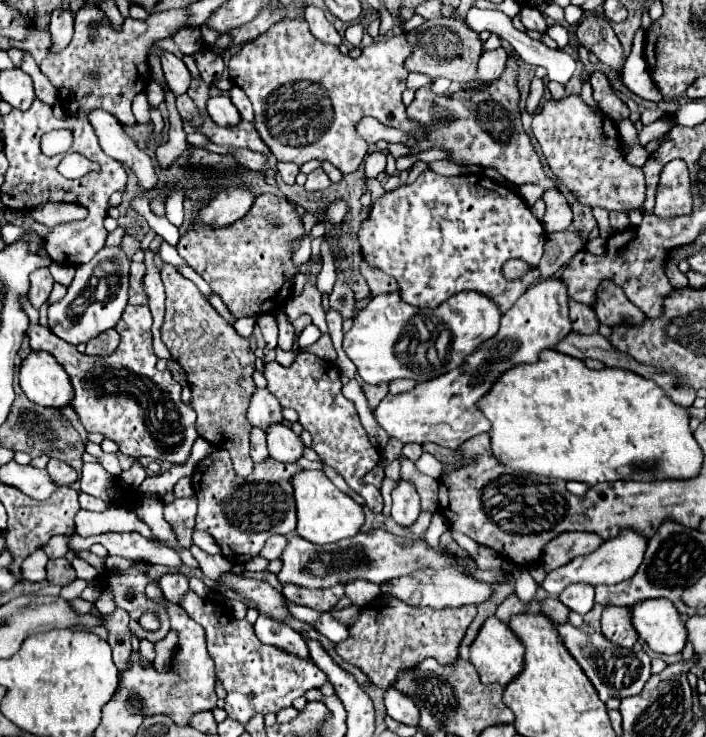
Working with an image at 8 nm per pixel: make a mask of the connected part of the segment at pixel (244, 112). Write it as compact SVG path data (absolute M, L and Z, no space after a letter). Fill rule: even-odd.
M233 84L233 86L229 88L229 98L231 98L233 104L237 106L241 118L247 120L247 122L253 122L253 108L251 108L251 102L249 102L249 98L245 96L245 92Z

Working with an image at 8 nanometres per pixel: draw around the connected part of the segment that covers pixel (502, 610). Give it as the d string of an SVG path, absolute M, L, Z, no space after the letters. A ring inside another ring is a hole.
M513 592L513 594L509 594L509 596L499 604L499 608L497 608L495 614L497 614L499 620L509 622L509 616L511 616L511 614L523 612L523 610L527 610L527 606L529 606L529 602L521 602L519 596Z

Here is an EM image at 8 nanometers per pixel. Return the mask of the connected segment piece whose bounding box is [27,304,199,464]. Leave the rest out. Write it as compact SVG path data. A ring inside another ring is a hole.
M128 304L115 326L121 342L117 350L107 356L87 356L77 352L73 344L65 344L65 340L53 336L49 326L29 324L27 334L31 350L51 352L69 374L75 388L71 406L87 432L103 434L119 446L119 452L131 458L149 456L153 460L181 464L189 458L191 446L199 436L195 412L181 402L181 386L173 380L173 374L169 370L157 370L155 366L159 358L153 352L152 322L148 306Z

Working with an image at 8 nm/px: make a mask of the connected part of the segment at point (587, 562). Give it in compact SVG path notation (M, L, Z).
M623 530L617 538L603 542L601 548L595 550L593 554L579 556L577 560L571 560L569 564L565 564L561 568L551 570L547 574L547 578L543 580L541 588L545 592L549 592L551 596L559 596L559 592L563 592L569 584L575 584L575 582L599 586L599 584L617 584L617 582L629 580L637 572L637 568L639 568L639 564L643 560L645 548L647 548L647 538L643 538L635 530Z

